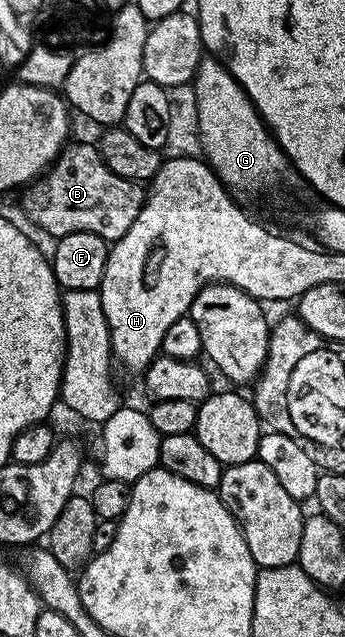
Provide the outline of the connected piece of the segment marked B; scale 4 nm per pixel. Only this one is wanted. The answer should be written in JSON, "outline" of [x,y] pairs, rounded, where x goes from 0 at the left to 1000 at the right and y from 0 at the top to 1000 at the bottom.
{"outline":[[[200,226],[113,281],[67,298],[58,322],[70,334],[151,375],[214,363],[261,363],[316,381],[354,375],[377,363],[377,350],[412,331],[423,297],[414,289],[330,275],[275,228]]]}

